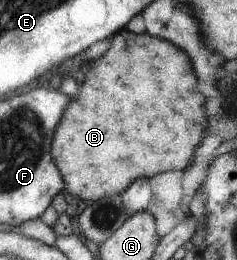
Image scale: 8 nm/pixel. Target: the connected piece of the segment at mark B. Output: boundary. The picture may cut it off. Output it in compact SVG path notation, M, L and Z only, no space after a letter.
M123 29L113 35L113 43L111 48L103 55L103 58L99 60L101 64L93 64L89 68L89 72L85 74L85 80L79 88L79 96L75 96L67 106L65 106L65 112L63 112L63 118L61 118L61 124L57 124L55 132L53 132L53 144L51 144L50 156L53 163L59 168L61 176L63 176L64 190L63 193L73 200L79 201L97 201L105 196L121 194L125 191L130 183L137 176L143 176L143 179L151 179L156 174L160 174L166 171L183 171L192 161L194 157L194 150L200 146L201 138L203 138L203 130L205 130L205 112L203 112L203 102L205 102L205 96L199 94L197 90L197 80L193 76L193 68L191 68L191 62L187 58L187 54L179 49L175 44L172 44L166 39L156 38L145 33L133 33Z

